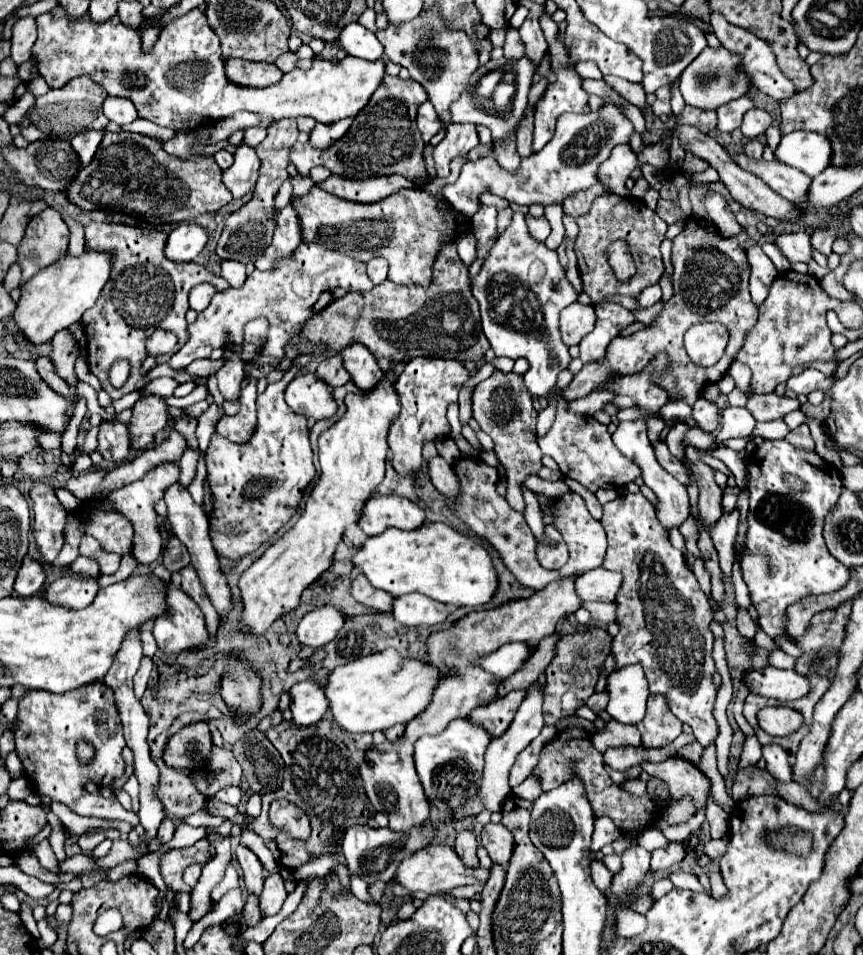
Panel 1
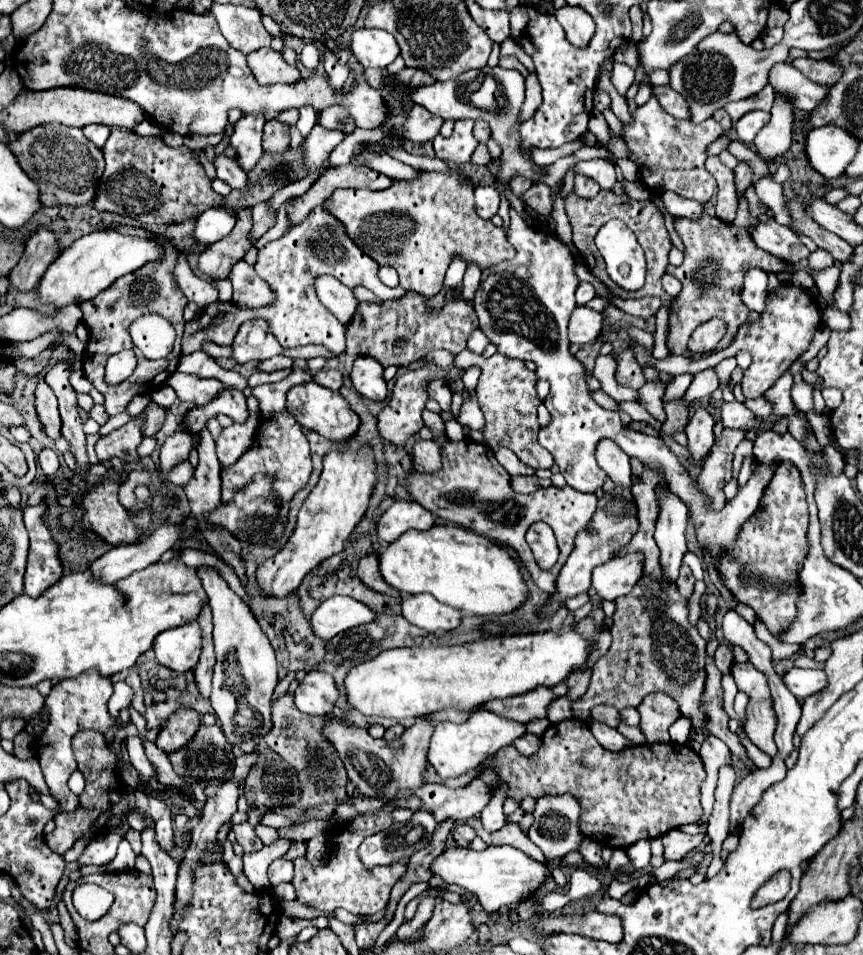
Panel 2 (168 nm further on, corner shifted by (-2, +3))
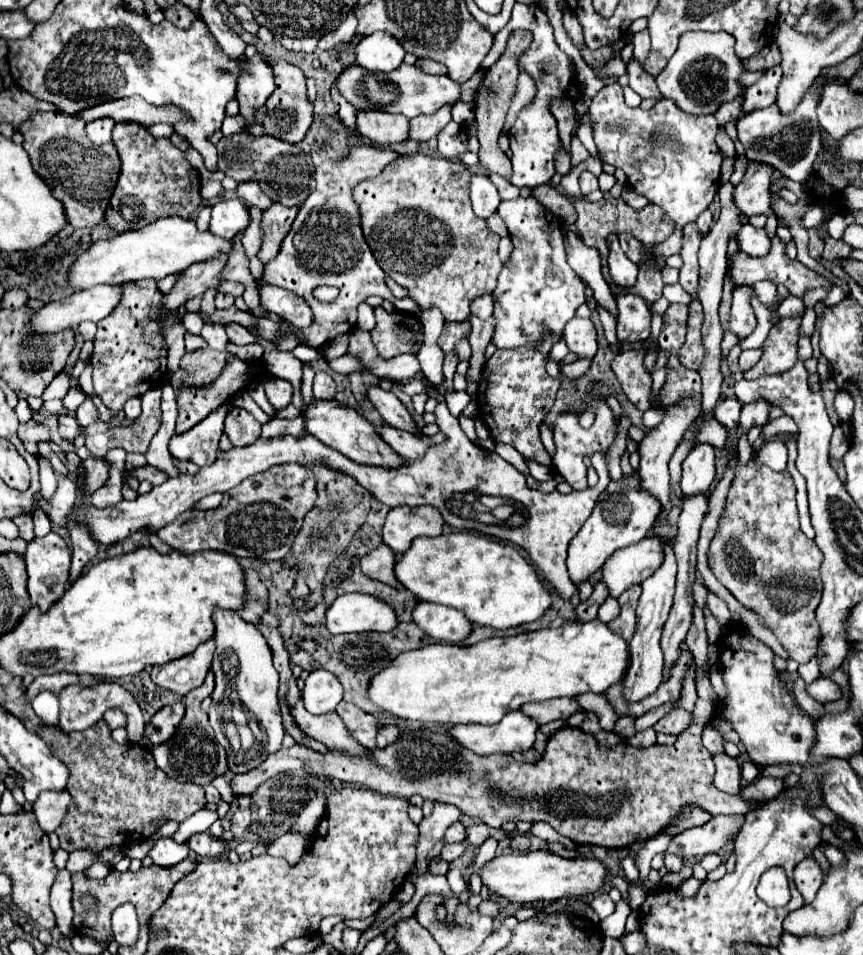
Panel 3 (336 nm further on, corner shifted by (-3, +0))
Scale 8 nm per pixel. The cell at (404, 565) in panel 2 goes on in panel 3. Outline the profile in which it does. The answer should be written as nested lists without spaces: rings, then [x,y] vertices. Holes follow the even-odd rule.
[[[478,533],[418,537],[396,563],[398,581],[418,599],[460,609],[472,623],[512,629],[538,621],[552,605],[550,591],[534,567],[506,543]]]

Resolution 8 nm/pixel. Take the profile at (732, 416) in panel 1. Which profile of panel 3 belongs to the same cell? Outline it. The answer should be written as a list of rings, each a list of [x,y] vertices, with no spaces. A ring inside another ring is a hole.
[[[724,399],[718,403],[716,411],[714,411],[714,417],[728,429],[736,429],[738,425],[738,417],[740,417],[740,409],[742,405],[736,401],[736,399]]]

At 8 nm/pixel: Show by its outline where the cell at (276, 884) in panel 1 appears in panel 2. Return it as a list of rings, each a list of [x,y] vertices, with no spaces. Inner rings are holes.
[[[277,858],[271,866],[269,866],[269,880],[271,886],[289,882],[293,878],[293,862],[285,860],[285,858]]]

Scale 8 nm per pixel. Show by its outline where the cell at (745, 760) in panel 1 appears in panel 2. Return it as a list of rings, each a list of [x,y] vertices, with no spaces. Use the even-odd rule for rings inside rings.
[[[741,692],[741,694],[737,694],[734,700],[734,710],[736,711],[738,718],[742,722],[742,727],[744,727],[745,721],[746,721],[746,706],[749,702],[748,696]]]

